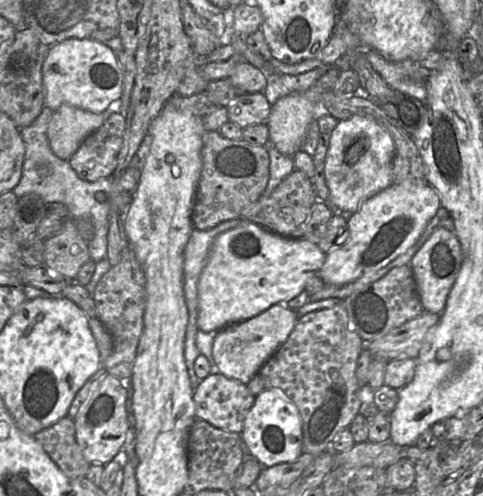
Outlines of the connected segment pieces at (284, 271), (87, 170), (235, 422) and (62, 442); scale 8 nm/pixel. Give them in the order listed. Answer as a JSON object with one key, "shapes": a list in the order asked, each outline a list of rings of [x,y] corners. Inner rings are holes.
{"shapes":[[[[244,220],[241,224],[235,228],[229,229],[221,234],[219,234],[210,249],[206,263],[200,274],[197,292],[198,292],[198,316],[197,316],[197,326],[199,330],[204,332],[219,331],[222,328],[234,324],[240,321],[248,320],[252,317],[257,316],[262,313],[270,306],[278,304],[280,301],[290,301],[291,299],[298,296],[305,288],[306,282],[313,276],[318,275],[326,259],[326,253],[321,251],[318,245],[299,238],[288,238],[280,236],[270,230],[267,230],[253,222]]],[[[115,105],[103,125],[89,135],[68,160],[79,178],[96,182],[114,174],[125,127],[125,117],[116,111]]],[[[211,373],[204,378],[193,392],[196,418],[203,419],[222,430],[241,433],[247,413],[255,397],[246,384],[221,373]]],[[[63,417],[33,437],[70,480],[86,477],[91,464],[77,443],[72,418]]]]}

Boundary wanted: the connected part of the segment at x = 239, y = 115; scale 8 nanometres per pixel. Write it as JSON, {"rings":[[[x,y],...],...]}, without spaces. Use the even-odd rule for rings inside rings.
{"rings":[[[262,92],[240,94],[226,106],[228,121],[242,129],[253,124],[266,124],[270,108]]]}

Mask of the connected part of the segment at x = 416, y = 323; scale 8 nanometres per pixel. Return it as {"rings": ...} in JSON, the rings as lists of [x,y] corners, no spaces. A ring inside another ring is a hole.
{"rings":[[[423,311],[419,316],[392,329],[383,337],[364,342],[364,348],[371,352],[372,358],[382,357],[387,361],[416,359],[428,330],[438,322],[439,318],[440,314]]]}

